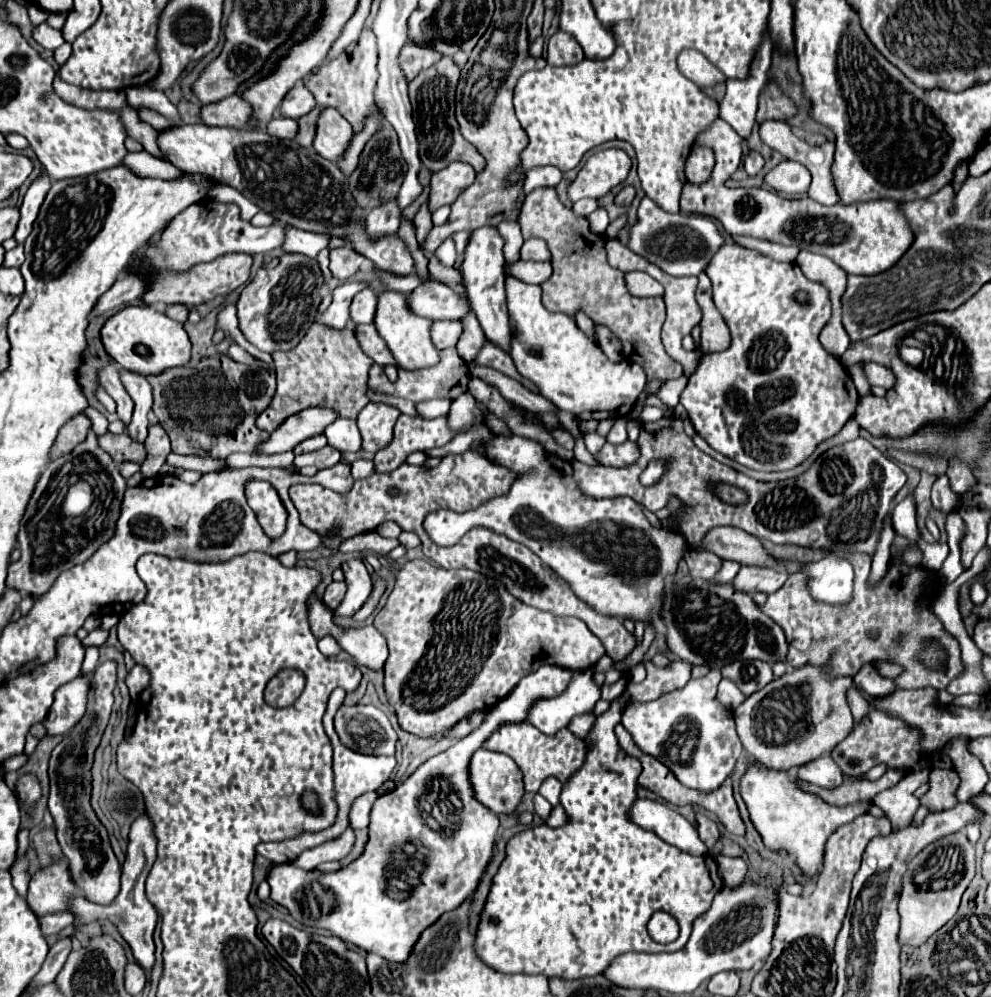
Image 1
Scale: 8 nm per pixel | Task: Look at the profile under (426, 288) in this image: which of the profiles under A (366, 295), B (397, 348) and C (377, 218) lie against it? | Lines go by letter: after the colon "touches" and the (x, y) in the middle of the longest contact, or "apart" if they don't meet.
A: apart
B: touches (413, 312)
C: touches (400, 223)

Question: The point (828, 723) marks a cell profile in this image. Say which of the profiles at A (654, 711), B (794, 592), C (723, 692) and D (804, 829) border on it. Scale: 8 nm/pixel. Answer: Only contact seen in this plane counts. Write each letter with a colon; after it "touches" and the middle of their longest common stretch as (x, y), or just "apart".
A: touches (736, 732)
B: touches (809, 664)
C: touches (739, 705)
D: touches (772, 768)

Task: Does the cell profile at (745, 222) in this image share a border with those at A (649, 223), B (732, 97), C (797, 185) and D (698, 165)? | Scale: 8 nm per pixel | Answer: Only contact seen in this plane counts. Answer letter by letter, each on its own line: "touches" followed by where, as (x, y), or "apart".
A: touches (698, 214)
B: touches (731, 127)
C: touches (783, 195)
D: touches (711, 169)

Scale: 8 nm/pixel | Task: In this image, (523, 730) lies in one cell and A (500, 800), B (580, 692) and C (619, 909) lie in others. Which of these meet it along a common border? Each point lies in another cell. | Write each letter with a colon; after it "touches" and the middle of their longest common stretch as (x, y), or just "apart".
A: touches (513, 760)
B: touches (541, 730)
C: touches (581, 763)

